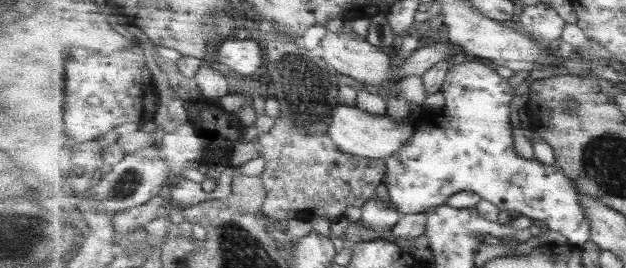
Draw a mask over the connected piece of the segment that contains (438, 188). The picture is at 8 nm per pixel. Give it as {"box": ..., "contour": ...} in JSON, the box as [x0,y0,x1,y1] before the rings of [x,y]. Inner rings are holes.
{"box":[384,60,592,247],"contour":[[[465,60],[457,65],[450,67],[447,72],[446,80],[443,82],[443,87],[441,90],[445,98],[445,104],[442,106],[441,120],[424,120],[419,121],[416,125],[416,133],[412,137],[410,143],[405,144],[400,152],[397,152],[394,156],[387,158],[384,162],[387,164],[387,169],[385,172],[385,186],[387,187],[387,193],[391,202],[396,206],[396,209],[402,214],[420,214],[426,213],[428,210],[433,210],[436,207],[441,207],[446,205],[448,199],[458,192],[473,192],[478,194],[482,199],[492,202],[497,206],[499,210],[507,210],[508,212],[518,212],[522,216],[532,218],[533,220],[541,220],[547,225],[549,230],[554,232],[559,232],[563,234],[570,242],[570,244],[583,247],[592,236],[592,228],[590,228],[589,215],[585,212],[584,204],[581,203],[581,193],[577,192],[576,185],[565,172],[557,168],[554,164],[548,165],[537,161],[536,159],[526,159],[520,157],[516,150],[514,149],[514,132],[512,128],[515,125],[515,113],[512,107],[512,102],[514,95],[516,94],[516,88],[510,86],[508,79],[502,78],[498,72],[494,71],[491,67],[488,68],[485,64],[478,61],[468,61]]]}

